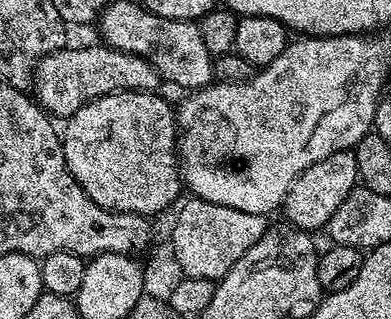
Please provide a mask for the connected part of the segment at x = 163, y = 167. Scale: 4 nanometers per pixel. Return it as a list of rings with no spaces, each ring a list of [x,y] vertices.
[[[113,92],[107,96],[96,98],[84,106],[80,106],[80,110],[76,110],[68,117],[65,124],[66,129],[63,127],[60,135],[66,165],[68,166],[68,170],[76,178],[76,182],[80,182],[84,194],[88,194],[88,198],[92,198],[92,202],[96,202],[96,206],[107,208],[109,212],[134,212],[138,216],[150,218],[153,217],[153,212],[164,211],[181,192],[184,192],[184,181],[178,159],[178,122],[176,112],[172,104],[170,108],[169,102],[162,97],[162,94],[152,92]]]

